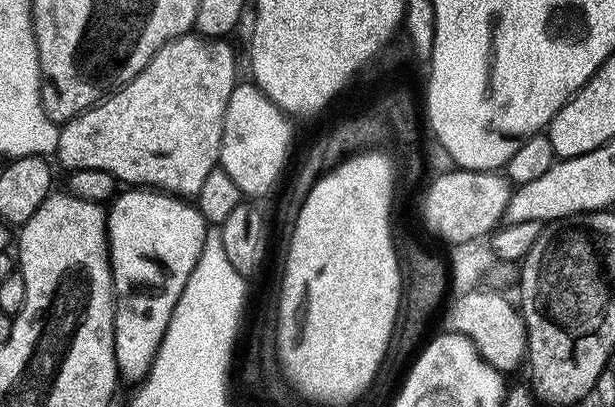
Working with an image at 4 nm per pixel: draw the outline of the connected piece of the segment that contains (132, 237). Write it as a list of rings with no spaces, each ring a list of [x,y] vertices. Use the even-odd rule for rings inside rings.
[[[126,188],[123,191],[123,194],[106,210],[106,237],[110,243],[110,271],[114,277],[114,351],[116,352],[119,375],[125,381],[127,378],[128,381],[134,382],[133,384],[138,384],[150,371],[150,365],[154,363],[154,357],[158,355],[162,338],[172,320],[172,312],[180,300],[180,292],[184,292],[184,284],[188,284],[188,276],[192,276],[192,268],[196,268],[196,264],[200,260],[200,252],[206,247],[208,223],[198,211],[197,205],[191,204],[181,197],[149,188]]]

